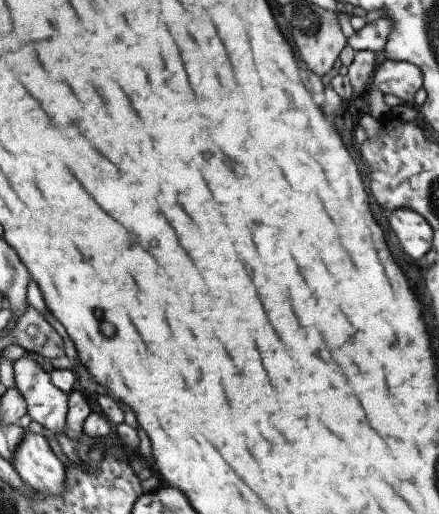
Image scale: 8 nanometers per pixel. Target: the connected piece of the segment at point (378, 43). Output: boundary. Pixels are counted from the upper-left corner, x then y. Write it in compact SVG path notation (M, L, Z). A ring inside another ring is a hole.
M379 17L366 23L361 29L354 31L348 38L347 44L355 52L360 50L381 50L384 48L391 23L387 17Z

